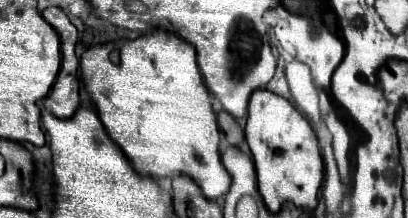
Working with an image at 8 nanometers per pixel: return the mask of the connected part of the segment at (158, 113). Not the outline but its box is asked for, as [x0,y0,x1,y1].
[80,30,230,200]

